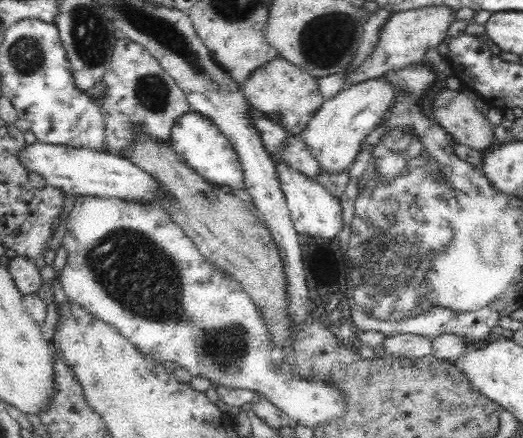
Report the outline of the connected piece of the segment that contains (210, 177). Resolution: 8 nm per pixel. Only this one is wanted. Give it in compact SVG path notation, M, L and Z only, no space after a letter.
M191 109L186 114L180 114L172 125L169 143L178 158L208 182L214 185L226 184L234 190L244 189L243 174L237 154L231 142L210 118Z

